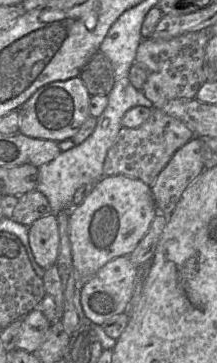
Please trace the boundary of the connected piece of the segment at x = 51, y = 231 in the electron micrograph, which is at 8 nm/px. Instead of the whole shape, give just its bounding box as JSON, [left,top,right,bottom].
[28,213,60,269]

